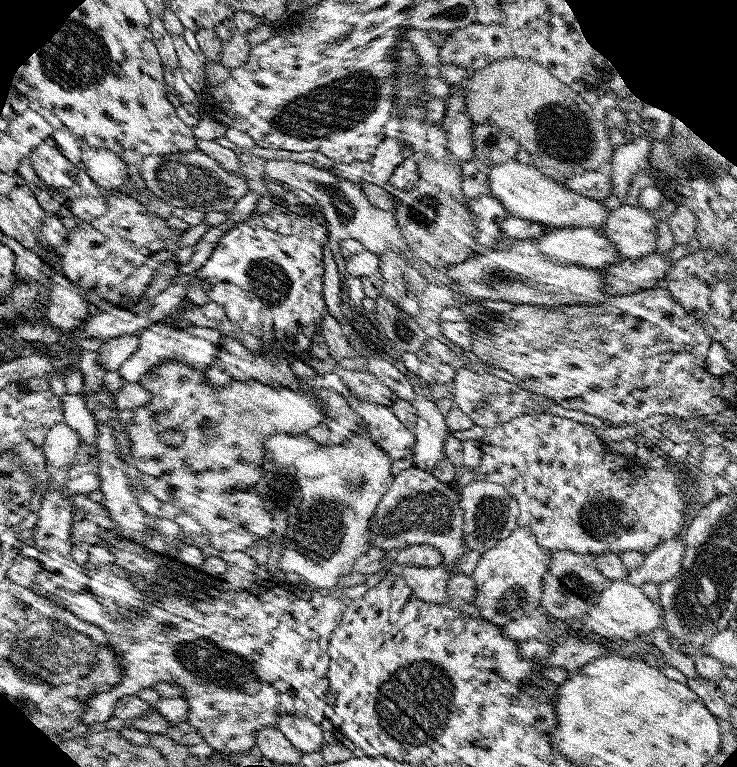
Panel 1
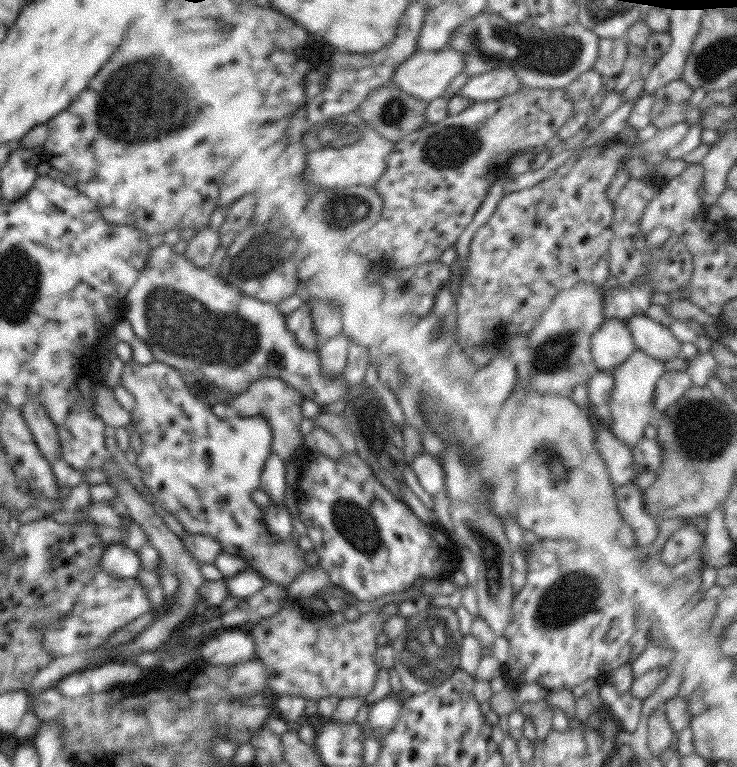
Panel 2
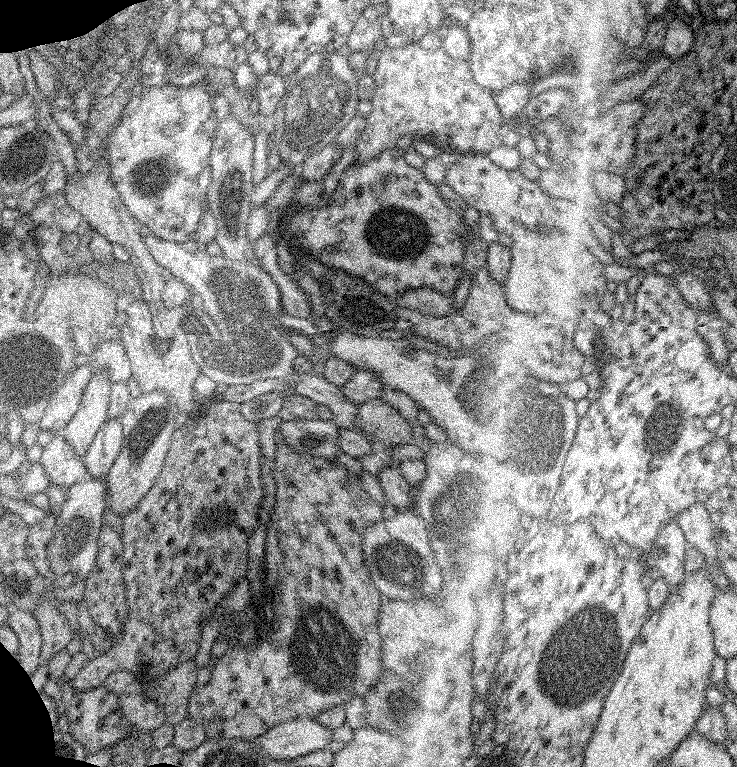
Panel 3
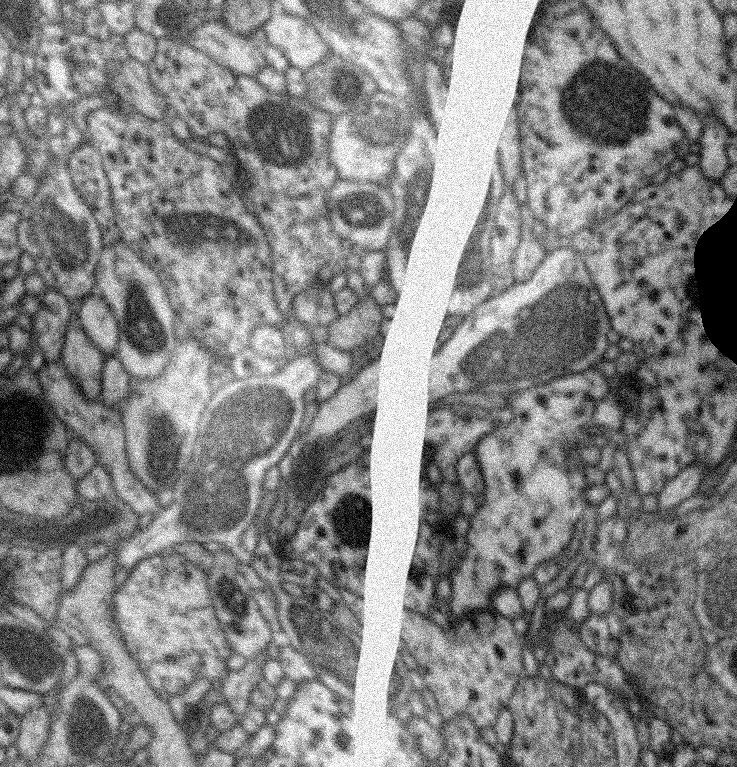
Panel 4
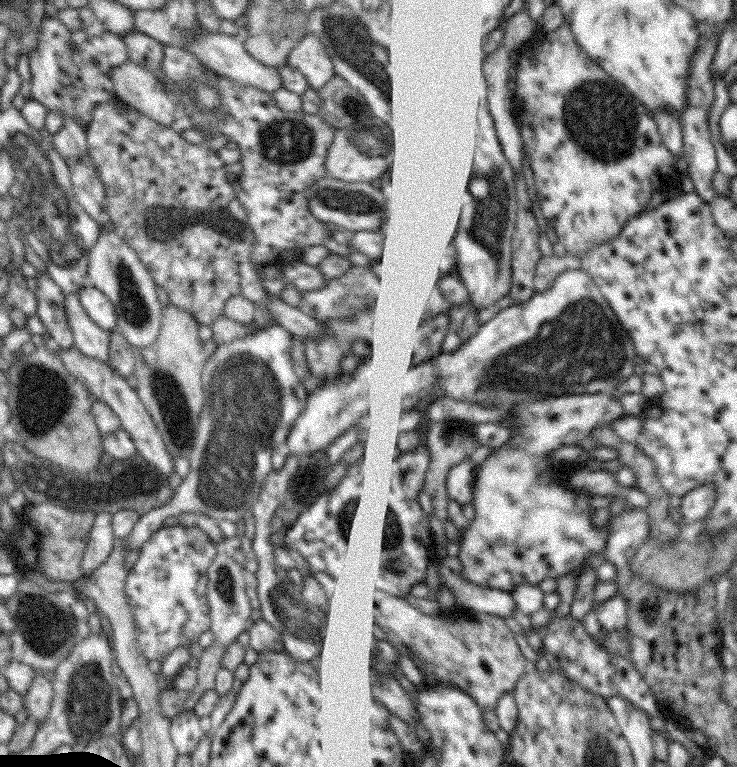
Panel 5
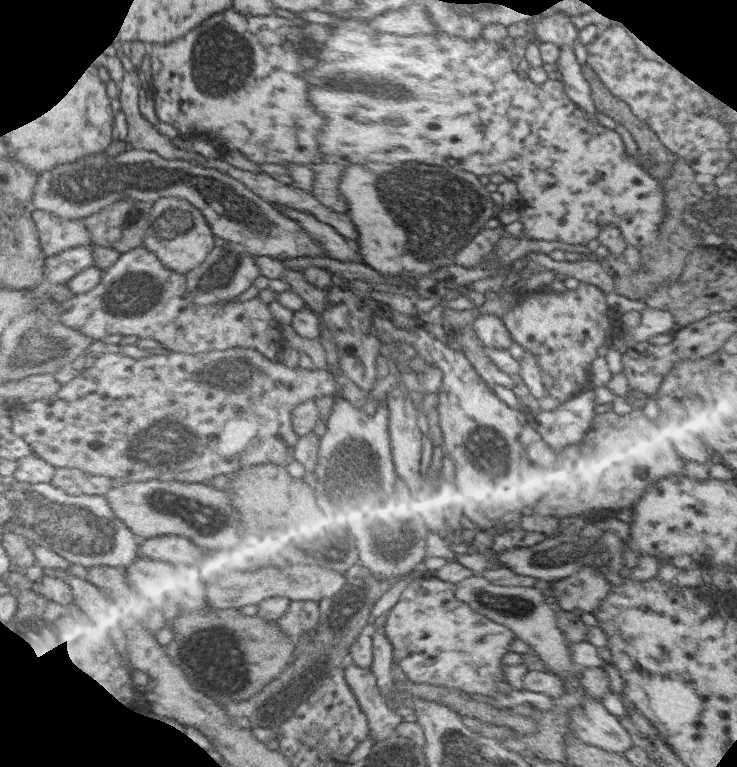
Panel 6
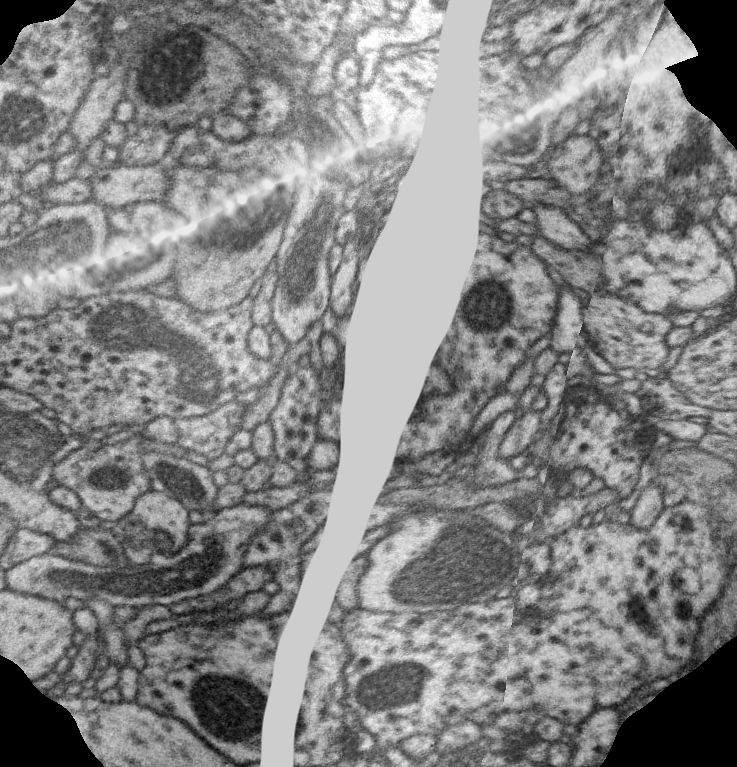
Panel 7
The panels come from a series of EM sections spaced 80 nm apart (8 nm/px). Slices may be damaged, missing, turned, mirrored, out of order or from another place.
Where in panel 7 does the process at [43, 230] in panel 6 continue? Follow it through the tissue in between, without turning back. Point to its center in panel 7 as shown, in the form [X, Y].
[24, 545]

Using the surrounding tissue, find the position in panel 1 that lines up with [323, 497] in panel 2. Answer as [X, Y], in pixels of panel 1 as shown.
[274, 319]

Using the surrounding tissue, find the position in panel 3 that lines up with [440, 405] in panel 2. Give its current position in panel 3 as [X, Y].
[237, 349]

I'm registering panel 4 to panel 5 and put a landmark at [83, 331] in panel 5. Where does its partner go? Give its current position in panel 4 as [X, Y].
[72, 345]

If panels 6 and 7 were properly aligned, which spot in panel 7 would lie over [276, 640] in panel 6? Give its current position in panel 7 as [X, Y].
[236, 87]

